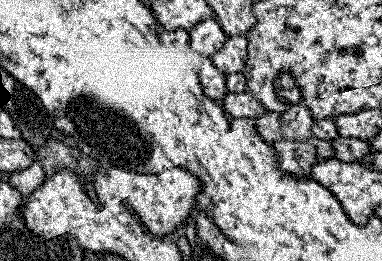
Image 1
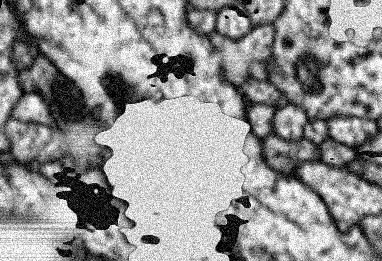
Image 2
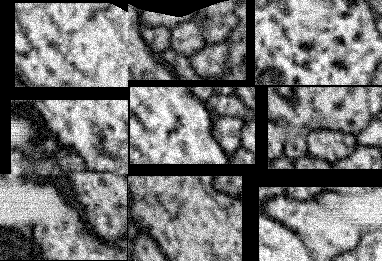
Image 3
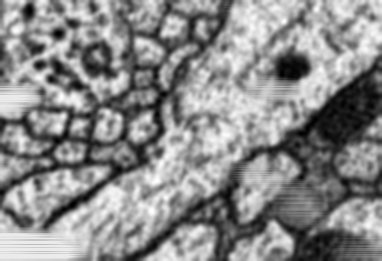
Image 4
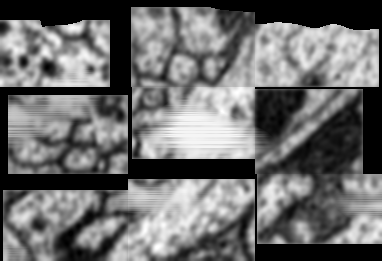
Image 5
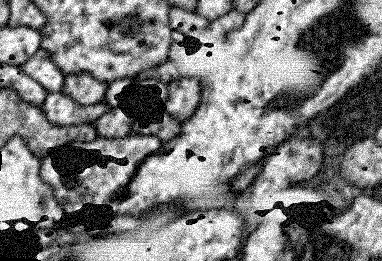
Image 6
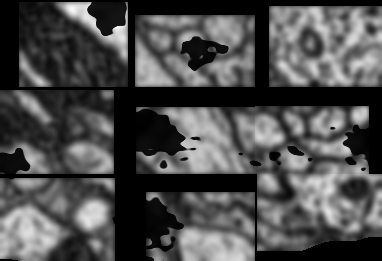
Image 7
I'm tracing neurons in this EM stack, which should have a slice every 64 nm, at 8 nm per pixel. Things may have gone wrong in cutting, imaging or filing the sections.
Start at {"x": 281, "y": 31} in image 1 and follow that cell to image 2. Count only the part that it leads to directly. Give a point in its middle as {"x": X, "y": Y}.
{"x": 344, "y": 47}

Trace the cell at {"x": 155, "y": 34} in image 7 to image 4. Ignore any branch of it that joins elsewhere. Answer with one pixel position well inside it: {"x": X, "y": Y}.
{"x": 202, "y": 28}

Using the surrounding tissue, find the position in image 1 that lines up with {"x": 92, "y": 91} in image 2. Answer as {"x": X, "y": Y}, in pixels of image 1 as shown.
{"x": 52, "y": 100}

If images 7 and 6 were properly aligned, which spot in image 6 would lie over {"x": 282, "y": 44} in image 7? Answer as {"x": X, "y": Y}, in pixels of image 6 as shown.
{"x": 161, "y": 22}

